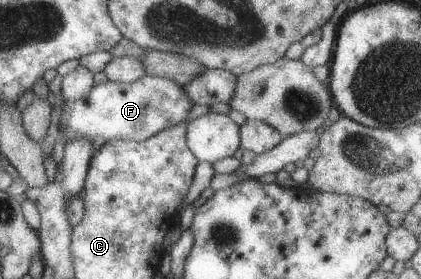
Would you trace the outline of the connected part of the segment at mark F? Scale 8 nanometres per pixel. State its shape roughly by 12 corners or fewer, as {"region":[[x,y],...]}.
{"region":[[167,77],[105,81],[64,100],[65,141],[143,141],[193,106]]}

